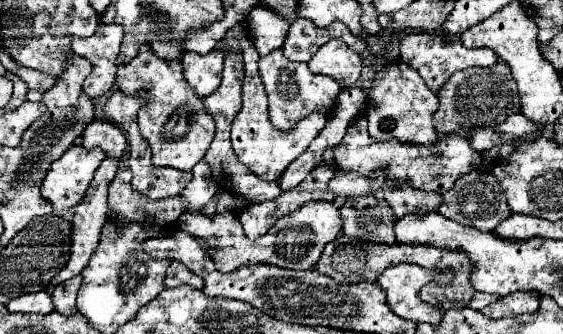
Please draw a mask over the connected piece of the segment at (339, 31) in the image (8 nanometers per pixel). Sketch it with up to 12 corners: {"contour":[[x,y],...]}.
{"contour":[[295,18],[283,52],[293,62],[309,62],[331,38],[343,38],[355,52],[365,44],[335,22],[327,28]]}

